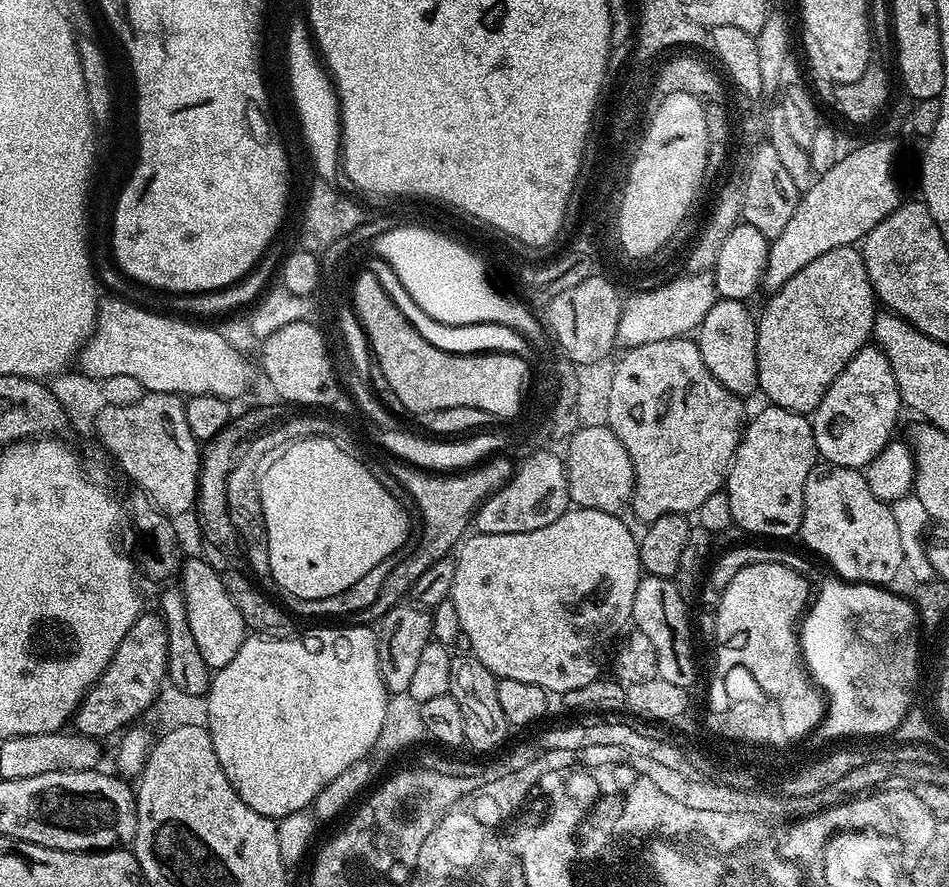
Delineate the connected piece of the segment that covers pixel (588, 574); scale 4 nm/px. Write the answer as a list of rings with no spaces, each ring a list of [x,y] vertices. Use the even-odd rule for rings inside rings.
[[[573,507],[563,512],[554,522],[550,522],[550,526],[542,526],[542,530],[507,532],[506,534],[472,534],[459,545],[454,556],[456,569],[450,599],[455,609],[458,610],[458,622],[463,639],[468,639],[468,644],[472,647],[469,648],[471,655],[476,656],[478,662],[486,666],[486,670],[490,670],[502,680],[514,678],[517,682],[531,682],[533,686],[542,686],[550,694],[556,694],[556,692],[563,694],[570,690],[578,690],[578,686],[586,686],[586,682],[601,679],[603,672],[600,671],[604,668],[604,651],[607,650],[608,643],[620,631],[619,636],[629,627],[634,610],[634,594],[642,578],[637,533],[632,533],[620,519],[621,517],[615,512]]]

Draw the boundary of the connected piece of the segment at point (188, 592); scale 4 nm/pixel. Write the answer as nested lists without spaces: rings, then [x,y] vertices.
[[[185,559],[178,573],[178,584],[184,593],[186,618],[190,618],[190,634],[194,634],[194,643],[198,645],[206,666],[213,670],[226,666],[226,662],[238,654],[246,639],[246,629],[242,614],[223,585],[221,573],[204,560]]]

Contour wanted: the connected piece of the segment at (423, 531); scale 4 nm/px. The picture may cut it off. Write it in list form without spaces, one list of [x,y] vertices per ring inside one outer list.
[[[496,454],[455,474],[437,474],[435,471],[413,467],[409,463],[392,462],[394,464],[388,468],[389,474],[408,491],[409,498],[416,503],[416,508],[420,511],[420,520],[424,525],[420,528],[420,541],[417,542],[416,549],[412,553],[409,551],[404,561],[394,566],[394,570],[390,570],[377,600],[366,606],[366,610],[356,612],[355,623],[365,626],[379,625],[380,619],[411,593],[414,582],[422,578],[422,573],[430,570],[434,562],[449,555],[465,539],[469,531],[467,528],[470,528],[476,513],[480,511],[481,504],[499,488],[506,487],[511,480],[514,464],[507,458],[507,455]]]

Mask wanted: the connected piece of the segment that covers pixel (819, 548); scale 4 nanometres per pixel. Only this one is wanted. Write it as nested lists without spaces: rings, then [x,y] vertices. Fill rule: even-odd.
[[[817,462],[810,470],[810,474],[806,474],[804,513],[798,536],[799,539],[804,539],[809,553],[817,552],[836,571],[833,573],[845,582],[888,586],[904,568],[902,538],[898,538],[898,525],[894,522],[891,507],[878,499],[874,490],[870,490],[867,475],[859,468]]]

